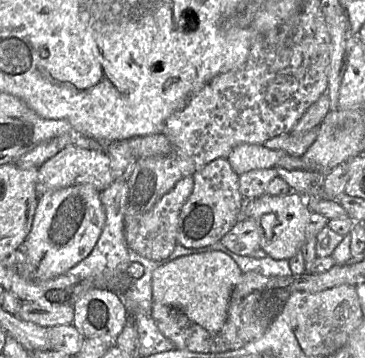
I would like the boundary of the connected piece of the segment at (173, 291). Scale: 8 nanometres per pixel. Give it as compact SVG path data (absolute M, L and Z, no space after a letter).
M210 251L178 257L152 273L152 299L183 312L207 331L217 332L225 323L229 301L241 269L226 253Z

